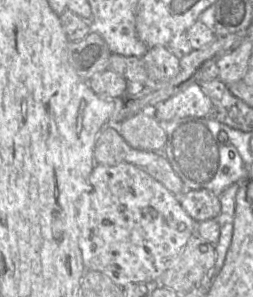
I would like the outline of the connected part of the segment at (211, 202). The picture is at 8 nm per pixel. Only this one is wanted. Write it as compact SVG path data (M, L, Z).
M208 189L186 190L177 197L182 208L197 223L216 219L221 211L220 197Z

